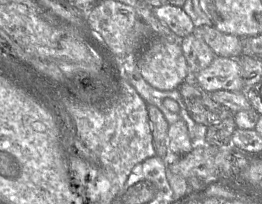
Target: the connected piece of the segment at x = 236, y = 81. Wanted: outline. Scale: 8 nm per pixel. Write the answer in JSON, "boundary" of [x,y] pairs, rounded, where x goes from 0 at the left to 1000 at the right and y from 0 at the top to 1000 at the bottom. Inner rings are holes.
{"boundary":[[[821,275],[794,328],[729,373],[790,456],[832,441],[931,451],[916,319],[897,284]]]}

